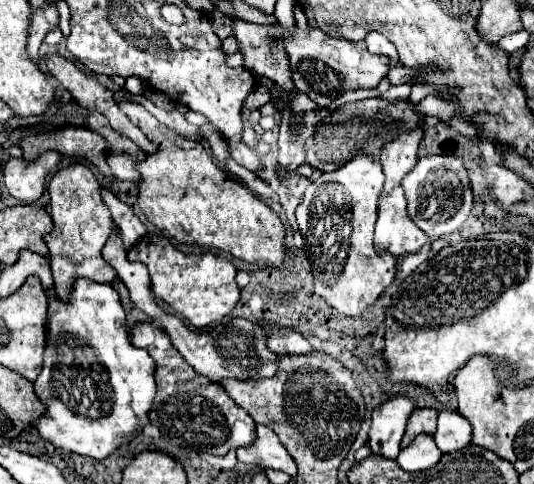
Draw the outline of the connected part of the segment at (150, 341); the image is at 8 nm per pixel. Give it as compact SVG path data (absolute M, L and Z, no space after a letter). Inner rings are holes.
M140 323L132 329L132 345L146 349L156 363L158 393L150 409L150 423L156 425L164 437L168 437L174 445L186 451L210 455L226 455L230 449L254 443L256 423L250 419L250 415L242 411L242 407L238 407L230 399L230 395L226 395L226 391L216 383L200 391L198 379L202 377L184 363L164 329L152 323Z

